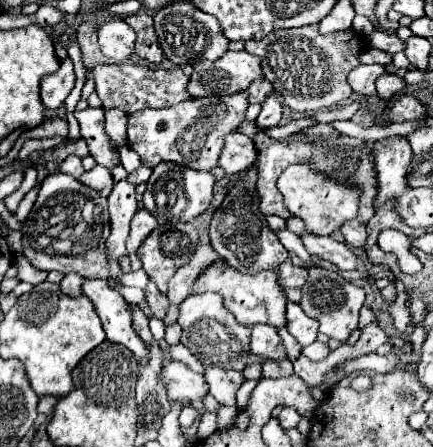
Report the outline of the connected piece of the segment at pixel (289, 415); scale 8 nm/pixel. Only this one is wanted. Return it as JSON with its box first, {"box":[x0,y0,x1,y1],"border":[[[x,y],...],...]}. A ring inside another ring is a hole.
{"box":[277,407,301,429],"border":[[[283,407],[281,413],[277,415],[277,419],[279,419],[279,425],[281,425],[283,429],[291,429],[291,427],[297,427],[301,415],[299,415],[297,409],[293,409],[293,407]]]}

